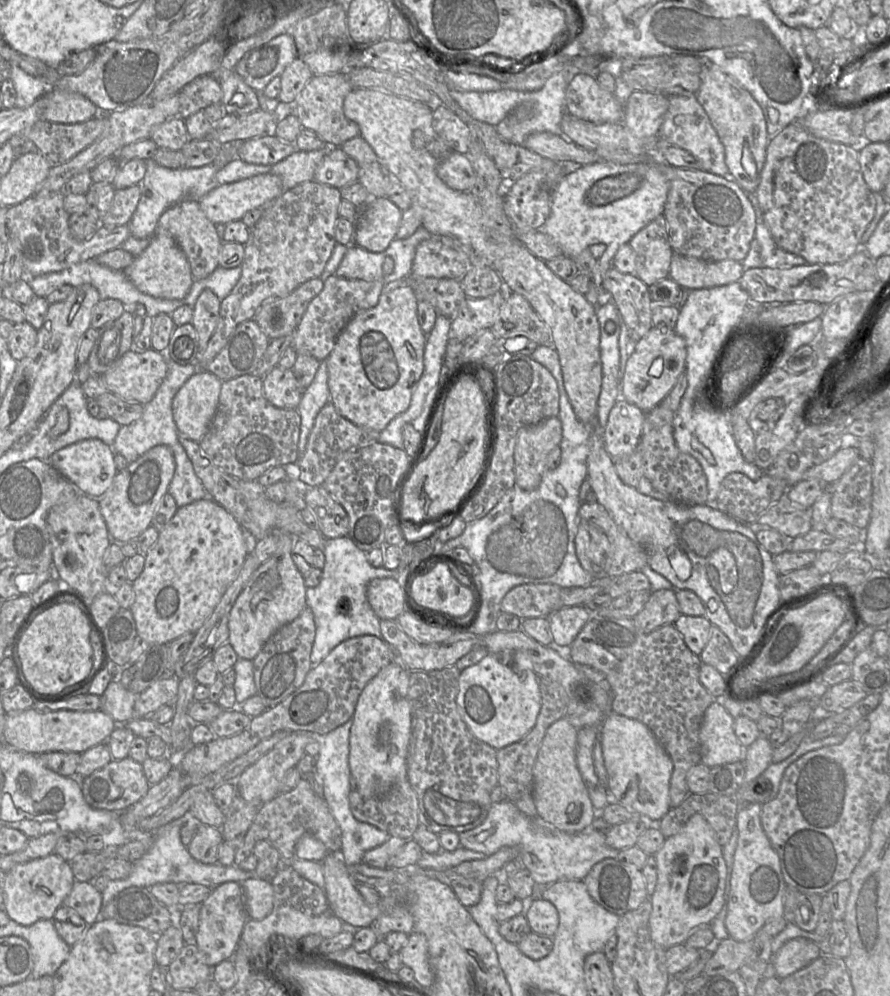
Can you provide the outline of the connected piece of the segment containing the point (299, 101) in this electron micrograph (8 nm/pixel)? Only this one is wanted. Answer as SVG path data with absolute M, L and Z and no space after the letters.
M341 73L313 75L294 102L294 114L298 117L304 129L314 131L329 147L341 147L344 142L361 134L360 126L349 120L343 110L345 97L353 88L348 77Z

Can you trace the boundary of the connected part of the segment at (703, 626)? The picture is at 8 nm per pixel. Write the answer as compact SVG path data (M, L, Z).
M681 614L674 622L674 626L682 635L687 647L699 656L710 637L710 621L705 616Z

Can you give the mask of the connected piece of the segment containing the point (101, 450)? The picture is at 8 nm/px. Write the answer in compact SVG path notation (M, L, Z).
M89 438L70 444L51 455L48 462L75 488L85 495L100 498L111 486L117 469L114 450L97 438Z

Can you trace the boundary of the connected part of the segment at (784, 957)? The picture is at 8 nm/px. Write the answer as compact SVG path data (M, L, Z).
M804 938L790 939L772 956L776 976L780 979L804 968L821 954L816 943Z

